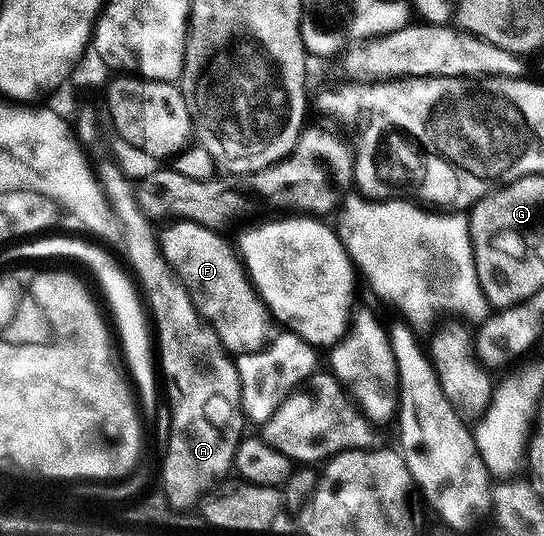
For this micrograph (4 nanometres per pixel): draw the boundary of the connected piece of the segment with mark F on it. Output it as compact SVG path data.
M175 219L160 228L159 242L163 257L188 289L197 312L205 318L226 351L234 356L259 351L274 334L274 320L254 289L234 248L220 230L204 227L190 219Z

